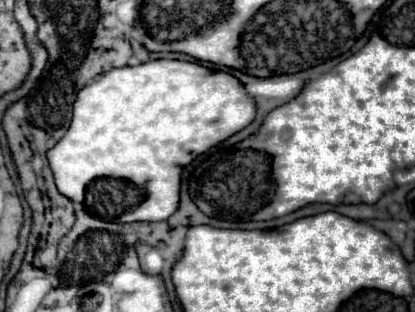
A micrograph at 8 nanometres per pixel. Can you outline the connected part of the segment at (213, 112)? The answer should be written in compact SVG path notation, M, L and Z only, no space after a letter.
M152 60L152 62L138 64L138 66L122 66L122 68L114 68L114 70L106 72L104 76L90 82L88 86L84 86L76 94L76 102L74 102L74 110L72 110L72 122L70 122L66 134L56 142L56 146L52 146L46 152L46 158L48 158L50 168L54 172L58 192L64 194L66 198L70 198L74 204L82 206L90 216L104 220L104 222L136 222L136 220L158 222L158 220L168 220L178 210L178 202L180 202L180 198L178 198L178 194L180 194L180 174L182 174L180 164L190 164L194 160L194 156L206 152L208 148L220 144L228 136L232 136L238 130L242 130L244 126L248 126L254 120L254 114L256 114L254 100L250 98L250 94L246 94L244 86L232 74L210 70L210 68L196 64L196 62L180 62L180 60Z

